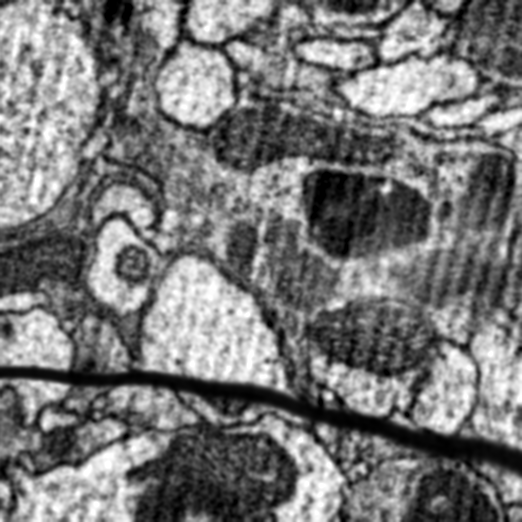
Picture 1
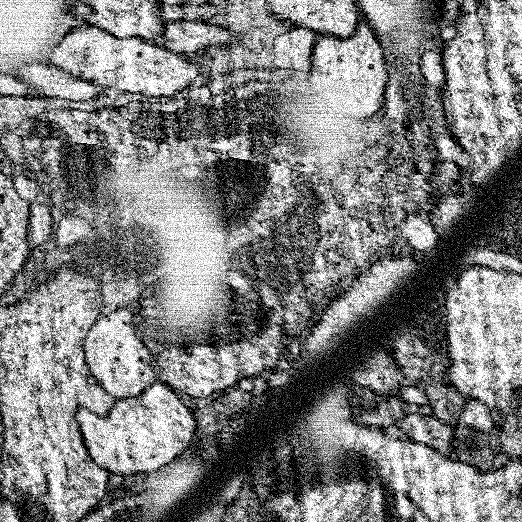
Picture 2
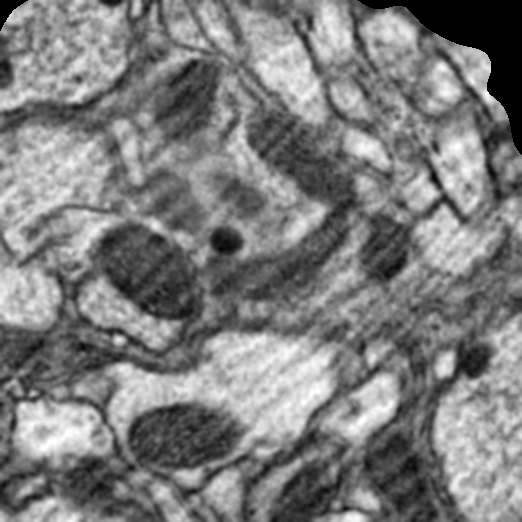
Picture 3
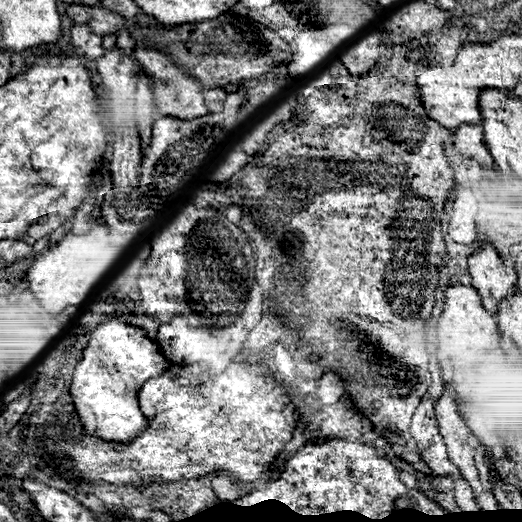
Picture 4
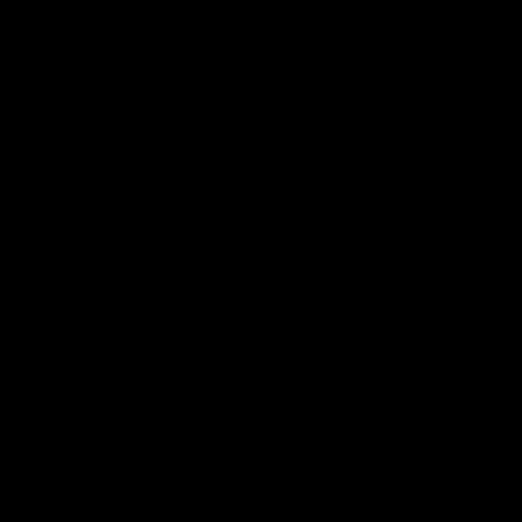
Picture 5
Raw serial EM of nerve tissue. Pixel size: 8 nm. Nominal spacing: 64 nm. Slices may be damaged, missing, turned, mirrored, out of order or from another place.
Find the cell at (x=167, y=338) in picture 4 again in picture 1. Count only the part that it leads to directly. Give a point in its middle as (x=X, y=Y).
(x=443, y=399)

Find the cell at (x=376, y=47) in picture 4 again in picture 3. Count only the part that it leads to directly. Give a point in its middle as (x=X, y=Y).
(x=379, y=351)

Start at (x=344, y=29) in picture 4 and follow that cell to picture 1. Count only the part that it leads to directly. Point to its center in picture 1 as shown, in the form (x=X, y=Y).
(x=123, y=272)

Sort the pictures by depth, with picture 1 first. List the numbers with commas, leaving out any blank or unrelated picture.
1, 2, 3, 4

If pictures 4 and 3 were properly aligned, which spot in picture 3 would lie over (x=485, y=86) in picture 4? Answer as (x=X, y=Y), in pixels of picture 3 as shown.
(x=475, y=213)

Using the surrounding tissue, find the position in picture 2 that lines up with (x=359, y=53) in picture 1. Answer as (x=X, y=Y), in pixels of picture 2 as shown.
(x=188, y=36)

